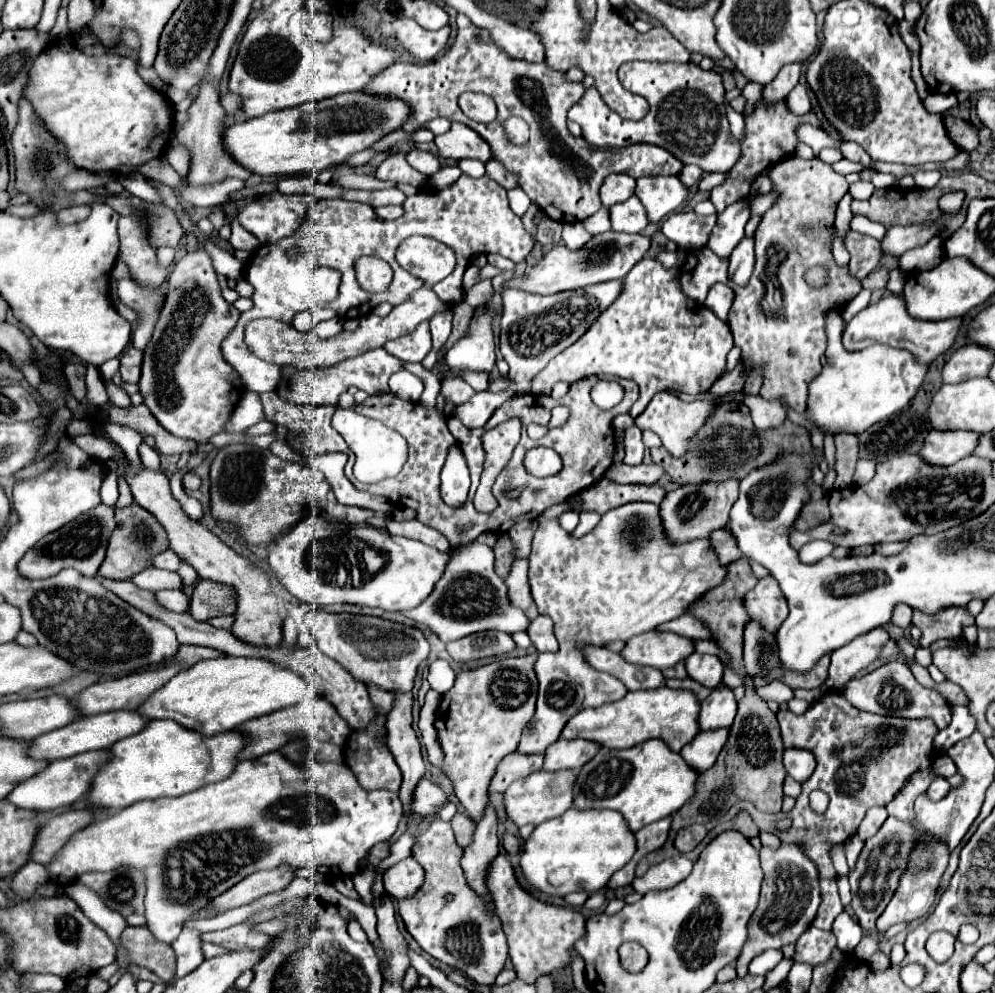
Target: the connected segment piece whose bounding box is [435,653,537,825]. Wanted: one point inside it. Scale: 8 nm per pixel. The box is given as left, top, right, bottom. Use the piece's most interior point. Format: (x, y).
(481, 717)

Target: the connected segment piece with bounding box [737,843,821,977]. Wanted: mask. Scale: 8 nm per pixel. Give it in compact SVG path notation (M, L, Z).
M785 845L777 851L771 851L767 847L761 849L761 867L765 871L763 887L761 887L761 899L755 909L755 913L749 919L749 935L743 945L743 951L737 959L737 977L747 975L747 967L755 955L759 955L765 949L781 949L785 943L795 943L797 937L811 925L815 919L817 907L821 903L819 897L819 877L815 865L803 855L803 851L797 845Z

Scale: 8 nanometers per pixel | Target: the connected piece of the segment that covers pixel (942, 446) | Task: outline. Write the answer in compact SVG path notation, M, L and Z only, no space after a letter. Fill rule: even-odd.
M931 431L919 449L919 455L933 467L947 467L971 455L979 433L973 431Z

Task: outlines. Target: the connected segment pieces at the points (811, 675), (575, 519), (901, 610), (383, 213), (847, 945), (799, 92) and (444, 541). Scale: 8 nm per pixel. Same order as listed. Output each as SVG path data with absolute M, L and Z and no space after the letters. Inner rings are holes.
M825 655L819 661L819 667L813 667L813 671L807 671L807 675L795 675L795 671L785 671L785 675L781 679L783 679L783 683L787 683L793 689L797 689L797 687L817 689L817 687L821 687L825 683L827 667L829 667L829 657Z
M573 511L563 513L559 517L559 524L565 531L572 532L579 523L579 514Z
M897 605L893 611L893 623L899 625L901 629L909 629L913 625L911 615L913 615L913 611L907 605Z
M385 205L385 207L377 207L375 211L377 211L377 215L381 219L397 219L397 217L403 217L403 207L401 205Z
M843 911L843 913L835 919L835 923L833 923L833 933L835 933L835 937L837 937L837 947L839 947L843 953L855 949L857 943L861 941L861 927L859 927L859 923L857 923L847 911Z
M797 85L785 99L785 105L789 109L789 113L793 115L805 115L811 111L811 101L809 101L809 95L807 95L807 87L803 85Z
M389 521L385 527L387 527L387 531L393 533L393 535L413 537L413 539L417 539L417 541L429 545L429 547L435 547L437 551L447 553L447 551L451 549L449 539L447 539L441 531L437 531L437 529L429 527L429 525L423 525L423 523L419 523L419 521L403 521L403 523L399 523L399 521Z

